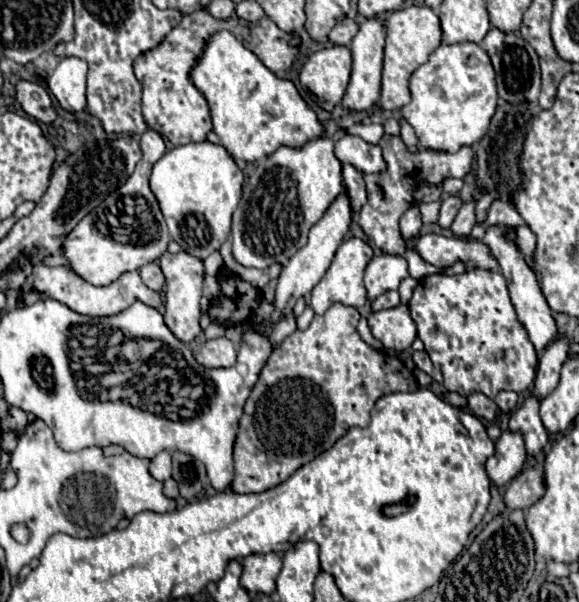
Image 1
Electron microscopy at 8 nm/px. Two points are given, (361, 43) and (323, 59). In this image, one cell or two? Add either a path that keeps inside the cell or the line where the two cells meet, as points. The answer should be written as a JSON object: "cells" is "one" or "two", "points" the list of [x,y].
{"cells":"two","points":[[341,105],[344,94],[346,93],[346,88],[348,87],[350,81],[353,64],[352,53],[350,52],[349,47]]}

